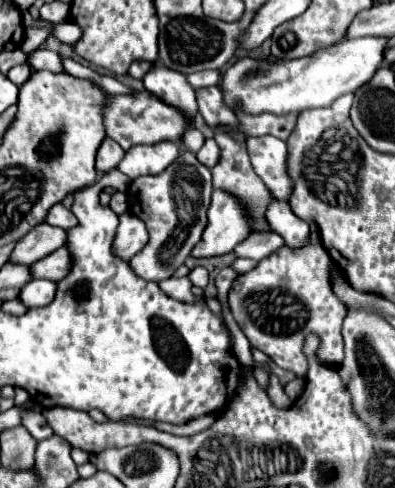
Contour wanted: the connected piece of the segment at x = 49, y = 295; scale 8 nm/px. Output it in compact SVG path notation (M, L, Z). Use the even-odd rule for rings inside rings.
M31 280L29 284L25 284L21 288L19 300L27 308L41 308L41 306L47 306L53 300L55 290L57 290L55 282L49 282L49 280Z

